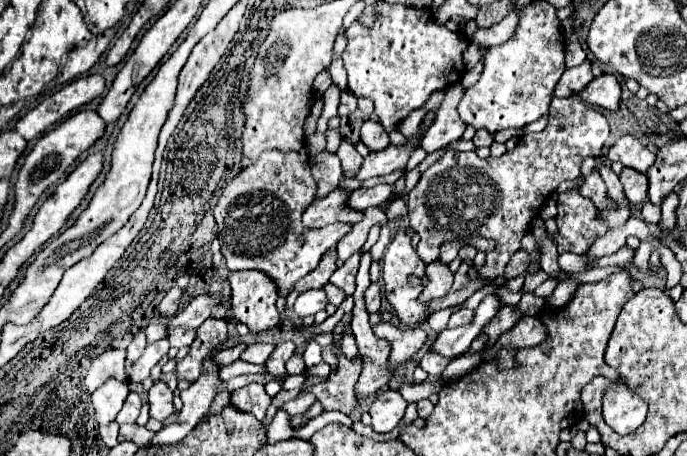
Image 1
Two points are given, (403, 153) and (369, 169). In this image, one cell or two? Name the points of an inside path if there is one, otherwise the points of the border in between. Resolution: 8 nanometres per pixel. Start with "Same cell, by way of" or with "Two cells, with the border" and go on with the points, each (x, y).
Same cell, by way of (397, 161)

